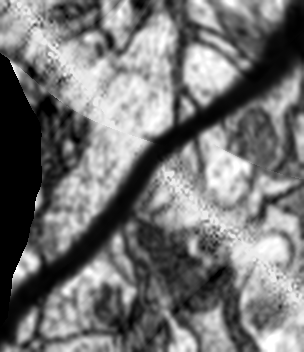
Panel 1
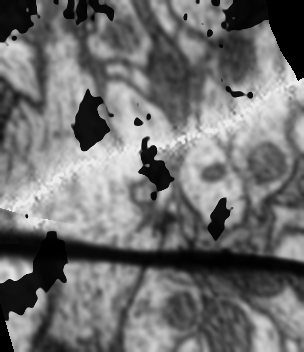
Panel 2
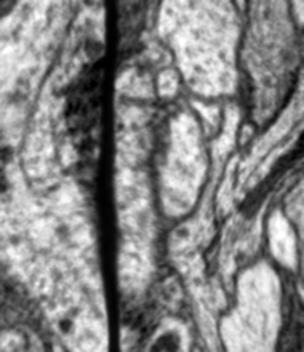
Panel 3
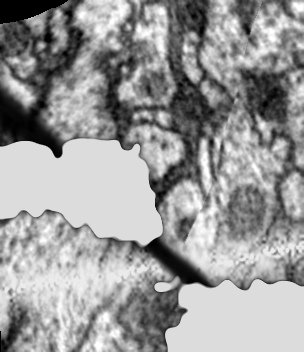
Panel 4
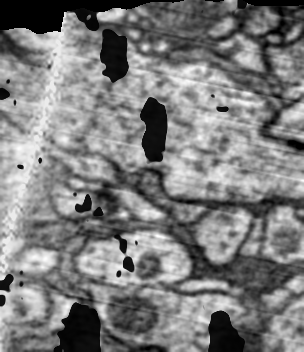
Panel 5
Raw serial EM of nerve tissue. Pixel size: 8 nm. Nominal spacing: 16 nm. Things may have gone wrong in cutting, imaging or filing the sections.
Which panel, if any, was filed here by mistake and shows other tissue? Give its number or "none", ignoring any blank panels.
3

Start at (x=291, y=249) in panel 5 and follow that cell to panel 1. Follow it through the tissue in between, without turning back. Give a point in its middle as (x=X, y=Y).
(x=257, y=34)

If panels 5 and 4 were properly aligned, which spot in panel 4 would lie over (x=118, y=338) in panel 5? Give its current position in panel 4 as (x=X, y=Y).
(x=270, y=224)

